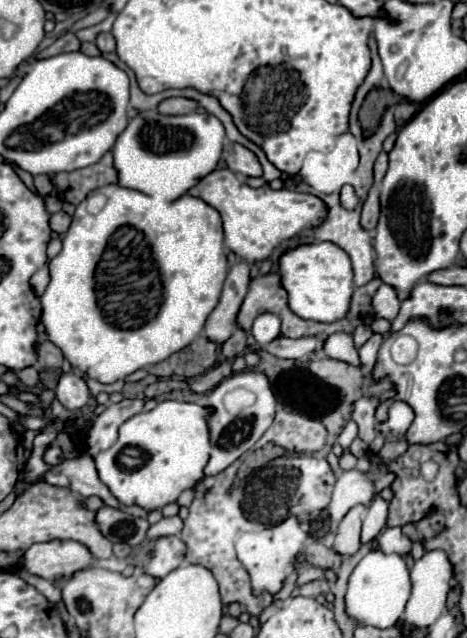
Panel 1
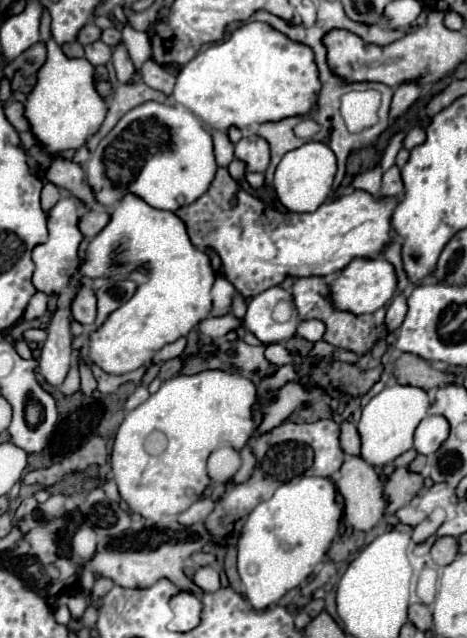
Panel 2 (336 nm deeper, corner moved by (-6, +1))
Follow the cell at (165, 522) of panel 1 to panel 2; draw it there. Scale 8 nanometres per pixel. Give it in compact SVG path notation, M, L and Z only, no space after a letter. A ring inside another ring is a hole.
M203 497L203 499L195 501L187 511L183 511L183 513L177 517L177 521L179 521L181 525L193 525L193 523L203 521L211 511L213 511L213 501L211 501L209 497Z

